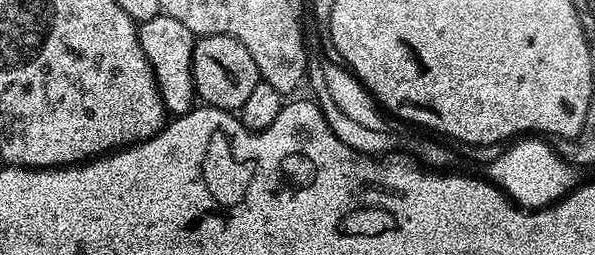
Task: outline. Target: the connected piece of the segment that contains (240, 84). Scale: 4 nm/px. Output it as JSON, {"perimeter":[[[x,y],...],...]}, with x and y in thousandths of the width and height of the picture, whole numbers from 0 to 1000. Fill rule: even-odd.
{"perimeter":[[[350,137],[328,157],[323,310],[331,392],[341,416],[400,435],[417,388],[417,373],[430,345],[430,325],[437,306],[430,231],[424,231],[424,200],[417,200],[410,169],[383,137]]]}

